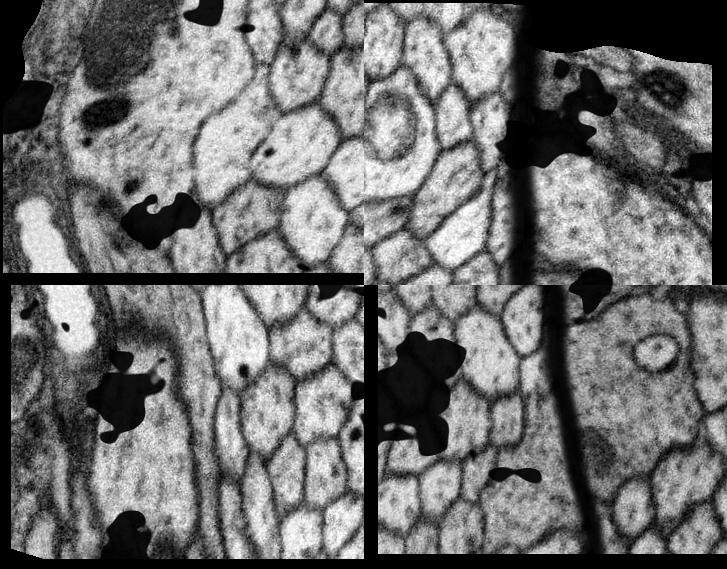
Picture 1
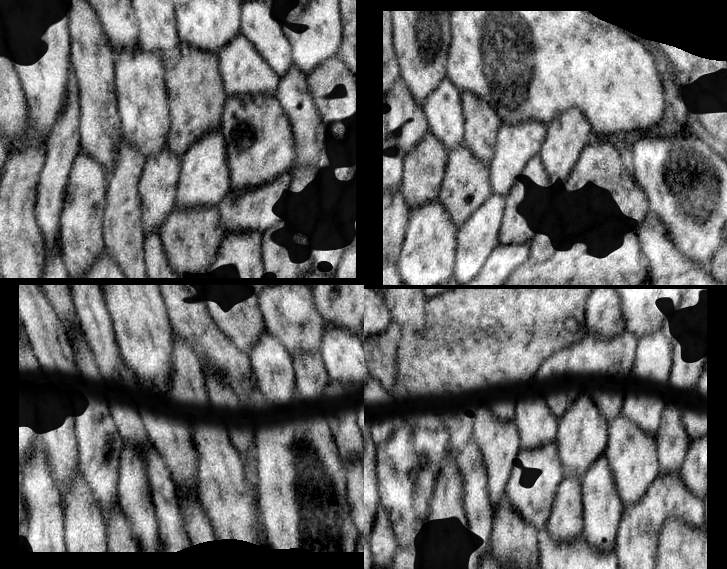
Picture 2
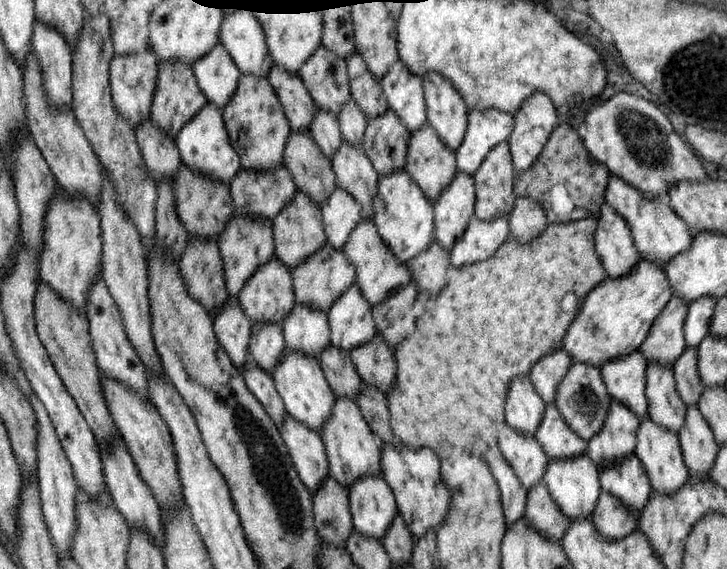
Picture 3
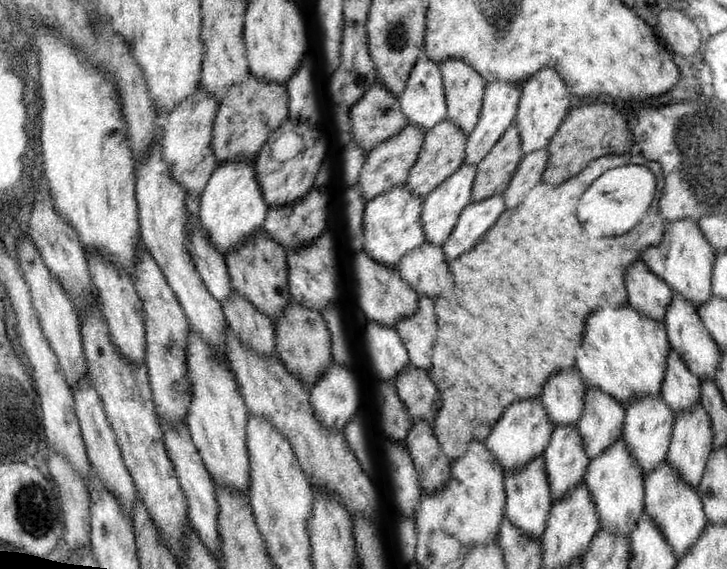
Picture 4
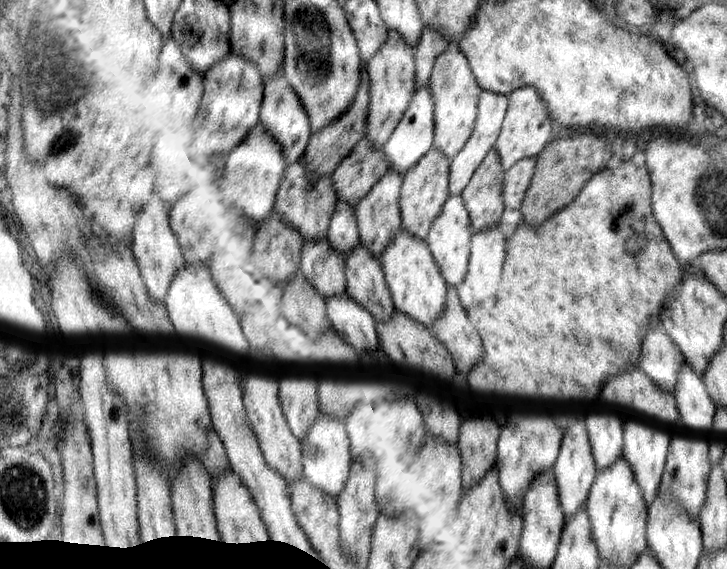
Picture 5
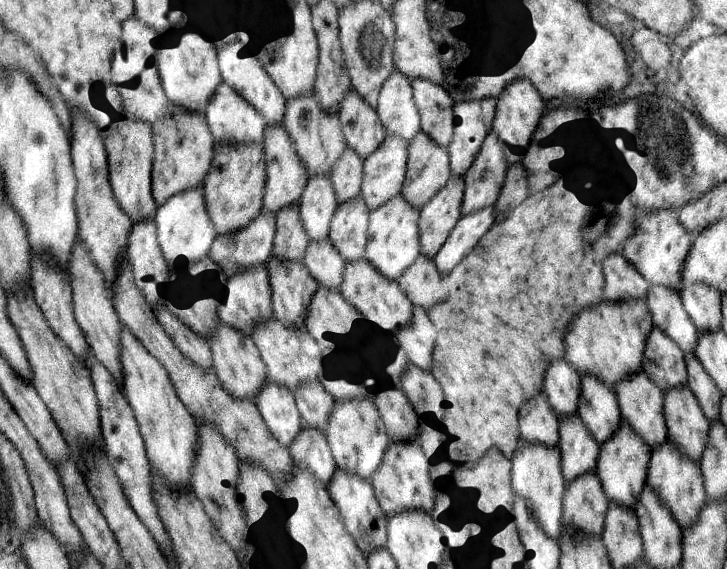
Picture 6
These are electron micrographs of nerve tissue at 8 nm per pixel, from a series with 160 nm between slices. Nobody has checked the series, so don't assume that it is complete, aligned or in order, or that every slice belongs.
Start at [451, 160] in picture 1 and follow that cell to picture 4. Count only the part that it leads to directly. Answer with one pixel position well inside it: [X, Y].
[397, 22]

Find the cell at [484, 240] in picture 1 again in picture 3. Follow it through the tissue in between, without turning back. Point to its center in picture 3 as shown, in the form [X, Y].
[404, 92]

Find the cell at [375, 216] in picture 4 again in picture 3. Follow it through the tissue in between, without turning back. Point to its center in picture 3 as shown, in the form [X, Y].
[406, 219]

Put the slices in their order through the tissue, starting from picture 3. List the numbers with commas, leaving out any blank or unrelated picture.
3, 2, 6, 4, 5, 1

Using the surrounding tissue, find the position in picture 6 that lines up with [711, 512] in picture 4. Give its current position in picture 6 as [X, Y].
[714, 522]

